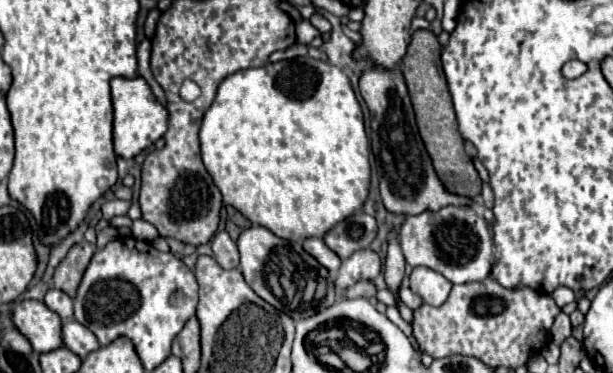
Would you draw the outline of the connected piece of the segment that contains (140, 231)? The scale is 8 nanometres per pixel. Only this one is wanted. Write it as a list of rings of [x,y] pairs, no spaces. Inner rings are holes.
[[[134,220],[134,224],[132,224],[132,236],[136,240],[152,242],[152,240],[158,238],[158,230],[150,222],[146,222],[146,220]]]

